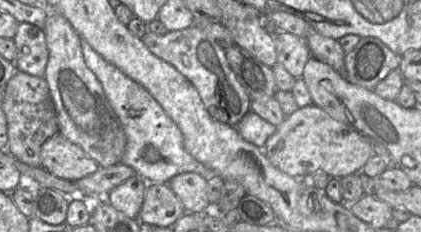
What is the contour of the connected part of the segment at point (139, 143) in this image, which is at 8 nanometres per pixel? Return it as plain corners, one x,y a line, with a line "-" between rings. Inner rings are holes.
82,38
81,47
87,67
101,82
104,93
123,126
127,143
122,164
133,168
148,183
168,184
172,177
187,172
197,173
207,181
217,176
186,151
181,130
146,88
107,62
-
148,145
154,146
160,153
160,159
155,163
148,163
142,158
142,150

